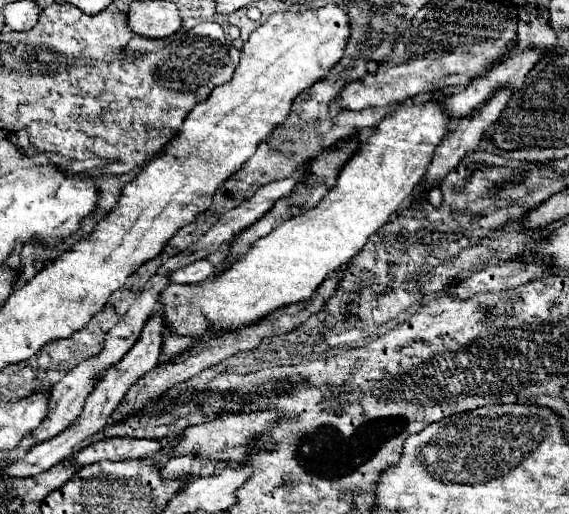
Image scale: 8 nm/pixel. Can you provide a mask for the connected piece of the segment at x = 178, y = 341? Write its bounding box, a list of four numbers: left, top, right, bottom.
[160,334,198,362]

